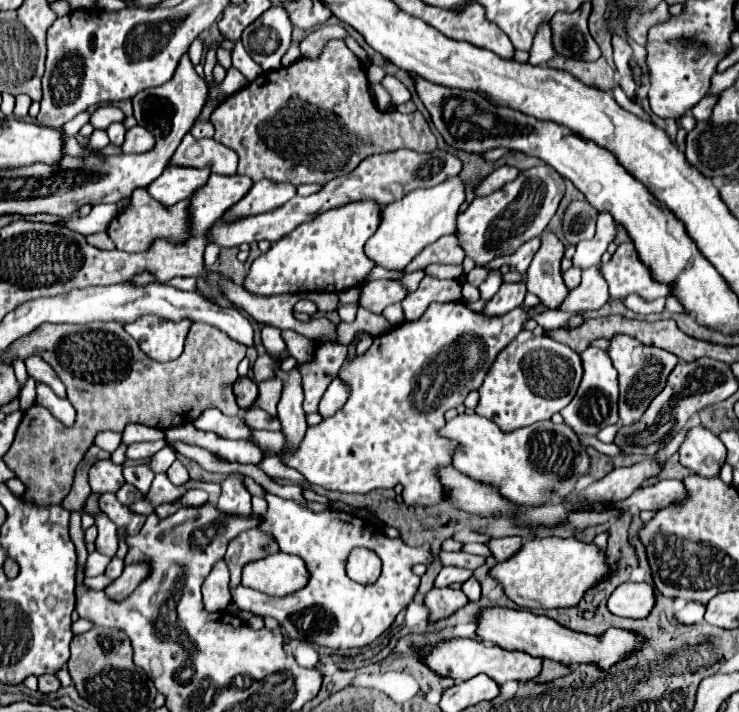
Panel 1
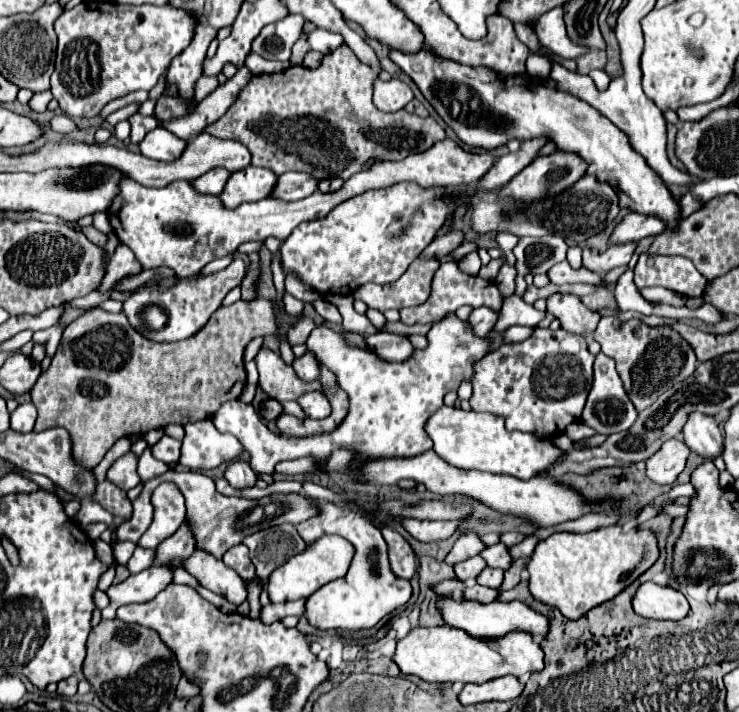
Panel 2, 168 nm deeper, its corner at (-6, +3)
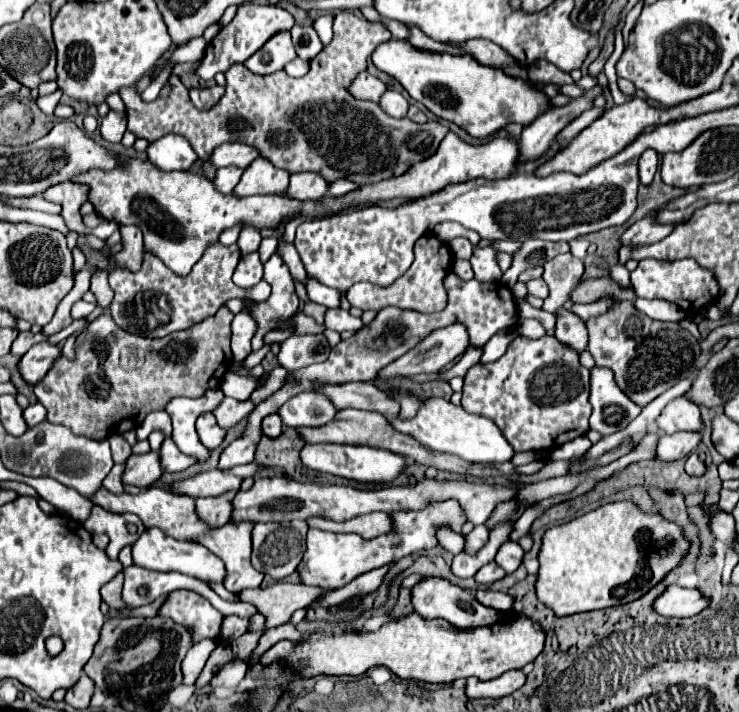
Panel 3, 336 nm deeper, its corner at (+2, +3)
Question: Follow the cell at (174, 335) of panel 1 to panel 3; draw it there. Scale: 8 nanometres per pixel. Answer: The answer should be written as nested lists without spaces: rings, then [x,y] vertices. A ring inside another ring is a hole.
[[[214,244],[206,250],[206,254],[196,262],[190,274],[178,276],[170,268],[162,264],[156,256],[144,252],[144,262],[138,272],[128,272],[124,268],[116,268],[108,274],[110,288],[114,290],[114,300],[110,302],[110,314],[114,322],[126,332],[146,336],[146,338],[164,338],[172,332],[186,330],[208,316],[216,314],[218,308],[230,298],[252,298],[266,300],[270,296],[270,284],[262,280],[252,290],[242,290],[232,282],[234,268],[240,260],[240,250],[236,244],[222,246]]]

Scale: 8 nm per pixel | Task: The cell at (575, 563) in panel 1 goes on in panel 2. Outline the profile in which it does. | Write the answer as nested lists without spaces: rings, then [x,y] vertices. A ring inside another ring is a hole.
[[[606,526],[588,534],[560,532],[538,542],[530,562],[530,592],[536,600],[558,608],[566,618],[576,620],[588,610],[616,598],[656,560],[660,548],[652,530]]]

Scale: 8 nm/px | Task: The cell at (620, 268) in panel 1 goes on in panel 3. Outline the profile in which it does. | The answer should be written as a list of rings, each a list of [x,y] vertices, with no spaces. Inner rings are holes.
[[[646,258],[646,260],[638,262],[638,268],[630,274],[630,280],[632,280],[636,296],[670,300],[686,312],[698,312],[718,298],[718,282],[716,282],[714,274],[706,268],[700,268],[692,258],[674,260],[674,262]]]

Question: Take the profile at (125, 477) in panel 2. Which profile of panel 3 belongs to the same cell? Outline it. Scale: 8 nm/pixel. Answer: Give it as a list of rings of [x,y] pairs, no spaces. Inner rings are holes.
[[[156,452],[132,454],[126,460],[126,472],[122,472],[122,484],[146,488],[152,482],[160,480],[160,476],[162,476],[162,468]]]

